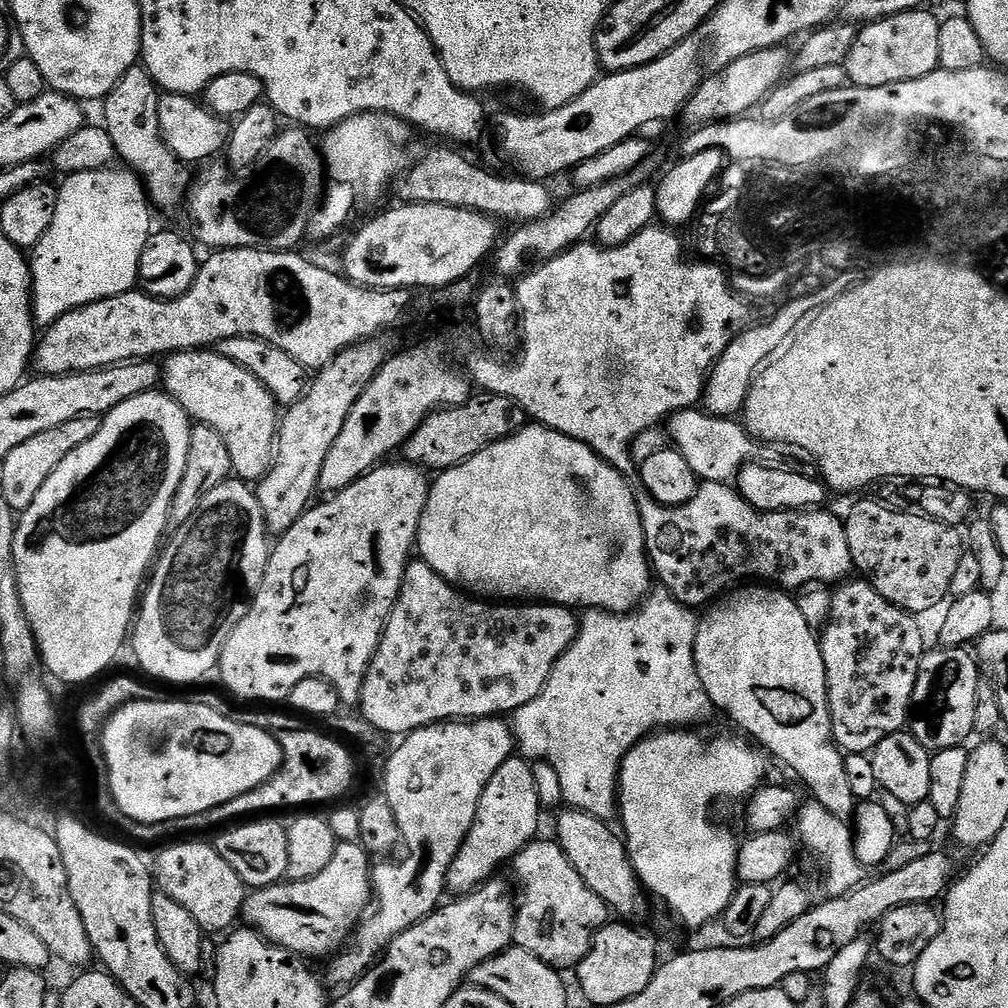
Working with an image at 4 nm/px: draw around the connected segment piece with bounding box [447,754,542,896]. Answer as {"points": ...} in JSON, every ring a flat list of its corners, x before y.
{"points":[[514,754,498,766,478,802,478,814,470,826,470,834,466,834,448,871,447,891,464,896,493,879,503,864,505,867,526,845,537,839,540,815,542,809,538,802,538,789,534,786,532,764]]}

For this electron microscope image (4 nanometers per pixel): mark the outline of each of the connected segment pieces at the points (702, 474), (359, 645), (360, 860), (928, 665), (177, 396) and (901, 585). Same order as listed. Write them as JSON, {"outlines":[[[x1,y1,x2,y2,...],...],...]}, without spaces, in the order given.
{"outlines":[[[699,407,684,408,669,416,666,431,669,441,682,454,682,458,690,462,690,470,694,470,697,481,700,482,726,484,735,481,744,466,753,462,787,472,804,472,806,468,806,457,798,446,761,442,748,433,739,419,713,416,711,412]],[[407,462,392,463,381,463,362,478,355,480,350,486,343,488,341,492,324,498,321,504,319,502,313,503,308,511,302,514,302,518,298,518,298,522,294,522,294,526,290,526,290,530,283,532,277,539,280,540,277,544,275,541,268,558,266,574,262,578,262,586,258,590,246,618,242,618,242,622,238,622,238,626,234,626,234,630,228,633,226,646,220,655,218,677,220,676,221,682,238,699,256,700,252,702,268,702,264,700,281,700,281,702,284,702,287,701,288,695,294,690,294,686,298,686,298,682,302,682,306,678,321,676,323,680,328,680,334,686,334,690,338,690,341,705,359,705,368,667,378,650,378,642,382,638,386,622,394,610,394,602,398,602,400,597,402,578,408,569,408,562,414,556,418,526,422,522,422,510,426,510,426,498,430,487,429,477,424,477,420,473,423,471,417,465]],[[340,842,336,845,330,866,309,880,293,880,269,884,245,895,242,920,265,940,279,944,295,956,331,957,345,947,356,925,364,919,373,899,372,877,364,863,370,854,359,842]],[[967,647,945,648,925,651,922,662,918,666,918,682,914,682,914,698,912,699,912,715,910,731,912,736,927,752,941,752,967,745,968,739,974,736,974,705,978,703,978,682,982,679,982,669,977,657]],[[193,350,190,352,173,352,162,364,162,388,169,396,180,403,182,410,195,423,205,424,218,434,222,434,222,442,226,442,226,450,230,450,232,471,245,482,259,482,272,466,274,449,278,435,278,405,276,399,266,390,250,370,238,366,230,358,226,358,219,350]],[[874,498,867,499,858,501,844,520,844,533,855,571,872,584,874,590,886,598,886,602,907,612,921,614,938,607,940,603,943,605,949,599,950,582,966,551,966,540,961,529,951,524,934,522,930,518,918,518,914,514,898,514]]]}

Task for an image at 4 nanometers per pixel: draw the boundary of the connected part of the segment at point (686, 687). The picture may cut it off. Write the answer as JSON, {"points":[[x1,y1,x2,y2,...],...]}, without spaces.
{"points":[[653,587,635,612,617,614,588,610,583,615,576,641,562,658,558,658,538,698,511,713,510,723,521,757,532,762,545,760,554,766,562,782,564,804,608,822,618,812,620,764,628,751,657,730,704,726,700,724,714,715,714,709,694,662,697,613,679,604,667,588]]}

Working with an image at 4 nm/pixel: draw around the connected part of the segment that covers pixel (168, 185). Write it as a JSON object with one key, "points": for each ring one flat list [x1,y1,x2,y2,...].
{"points":[[137,66,130,69,114,86,112,93,102,101,102,127,110,134,117,157,140,177,149,201,153,205,161,204,164,208,172,208,179,200,181,203,185,199,190,188,190,172,184,161,173,154,170,146,166,146,160,133,158,102,161,95,161,89,156,87,147,68]]}

